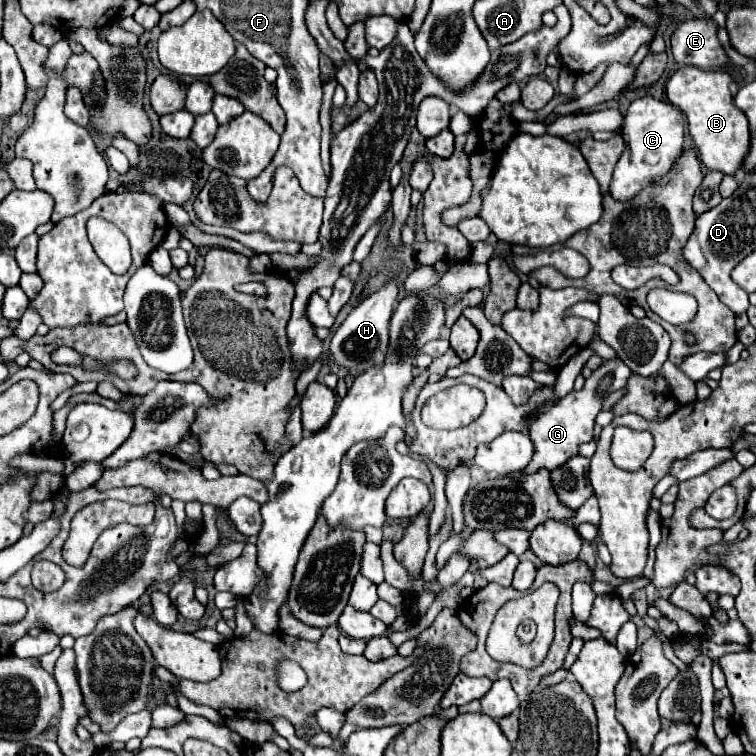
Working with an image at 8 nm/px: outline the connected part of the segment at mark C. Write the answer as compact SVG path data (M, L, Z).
M642 96L634 100L626 112L622 138L626 146L614 168L610 196L618 202L628 202L646 186L656 184L664 174L668 174L680 158L684 150L684 114L664 100Z

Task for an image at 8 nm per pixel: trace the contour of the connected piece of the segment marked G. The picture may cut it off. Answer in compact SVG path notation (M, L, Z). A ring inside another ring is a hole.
M606 360L584 384L584 388L580 392L570 392L568 396L564 396L562 400L558 400L546 414L542 414L532 426L530 426L530 438L532 442L536 442L536 454L532 458L532 462L518 472L518 476L522 474L534 474L542 468L546 470L556 470L560 466L564 466L572 456L578 454L578 446L592 440L592 430L594 430L594 420L598 416L598 412L602 410L602 402L604 398L610 394L610 384L612 390L620 390L626 386L628 378L632 376L632 372L628 370L628 366L624 362L616 360Z

